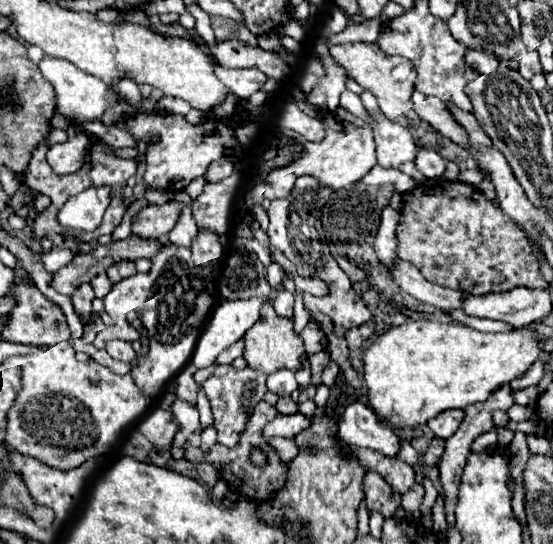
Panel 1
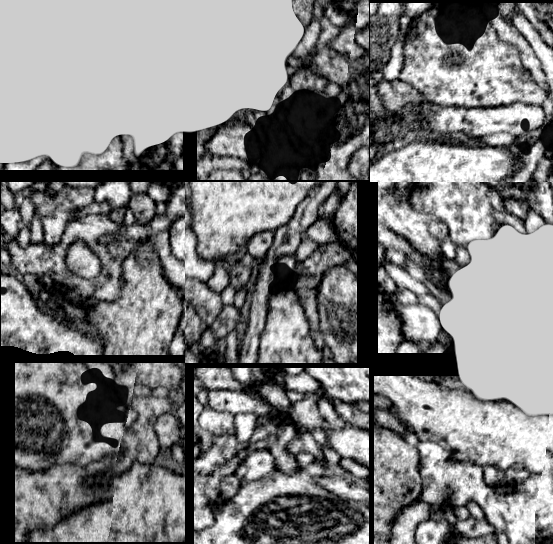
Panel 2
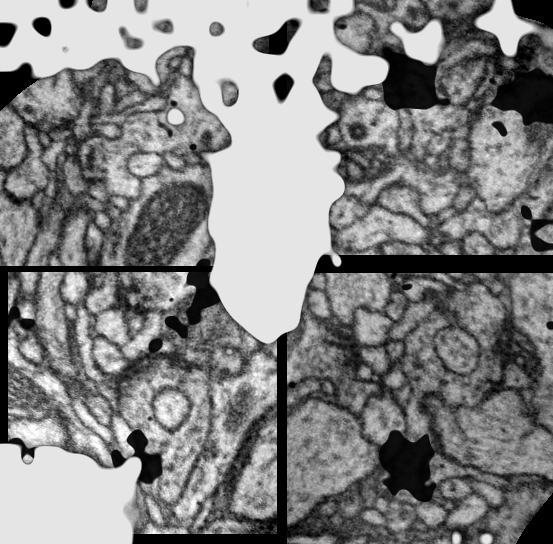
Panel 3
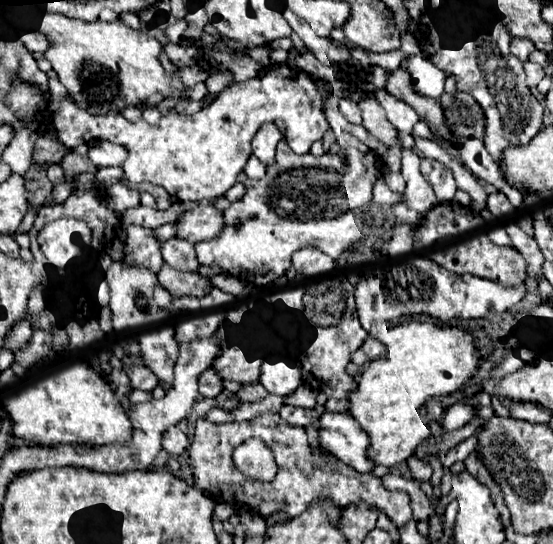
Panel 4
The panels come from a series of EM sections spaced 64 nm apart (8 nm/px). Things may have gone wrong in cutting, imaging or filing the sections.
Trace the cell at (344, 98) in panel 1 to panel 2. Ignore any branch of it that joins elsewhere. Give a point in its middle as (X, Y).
(398, 274)

